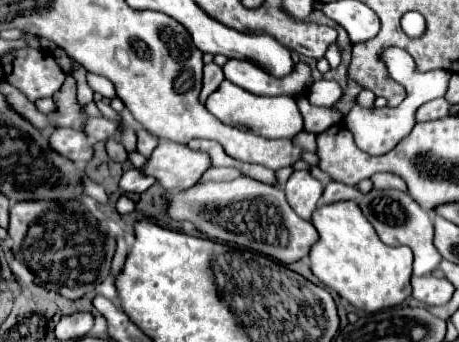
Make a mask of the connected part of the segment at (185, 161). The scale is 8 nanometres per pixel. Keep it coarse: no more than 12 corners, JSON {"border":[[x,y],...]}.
{"border":[[158,142],[140,172],[164,190],[188,190],[208,166],[202,152]]}

